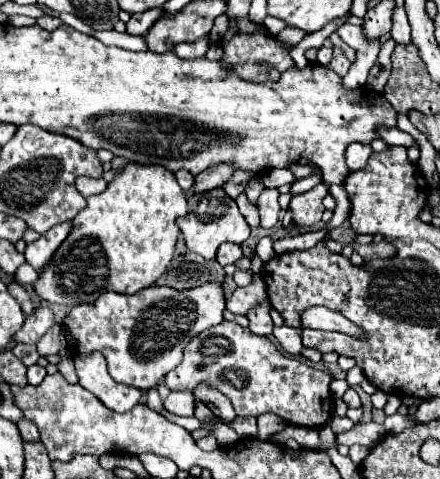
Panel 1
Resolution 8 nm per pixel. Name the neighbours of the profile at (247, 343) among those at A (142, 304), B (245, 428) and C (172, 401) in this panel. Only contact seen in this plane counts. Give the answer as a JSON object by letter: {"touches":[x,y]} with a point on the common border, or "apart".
{"A":{"touches":[187,343]},"B":{"touches":[246,416]},"C":{"touches":[183,390]}}

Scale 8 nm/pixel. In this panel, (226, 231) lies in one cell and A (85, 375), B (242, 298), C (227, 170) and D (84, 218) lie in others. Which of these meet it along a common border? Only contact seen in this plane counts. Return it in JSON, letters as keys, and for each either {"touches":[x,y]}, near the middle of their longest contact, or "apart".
{"A":"apart","B":"apart","C":{"touches":[207,190]},"D":{"touches":[183,215]}}

